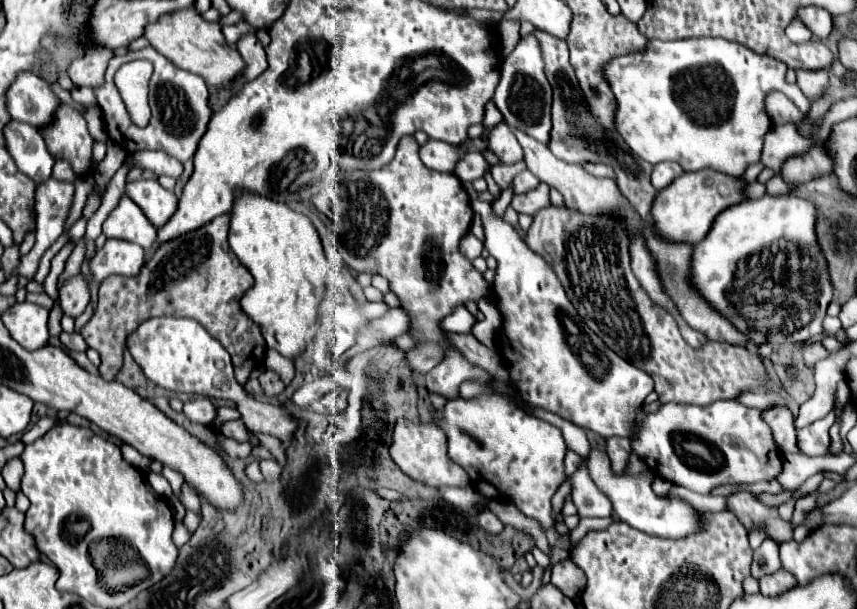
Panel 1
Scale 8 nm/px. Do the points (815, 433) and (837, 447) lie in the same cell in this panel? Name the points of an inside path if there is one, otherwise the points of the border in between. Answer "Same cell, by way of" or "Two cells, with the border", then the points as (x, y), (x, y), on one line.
Two cells, with the border (828, 453), (828, 448), (830, 445), (829, 431), (830, 428), (833, 426), (833, 423), (835, 422), (834, 410)

